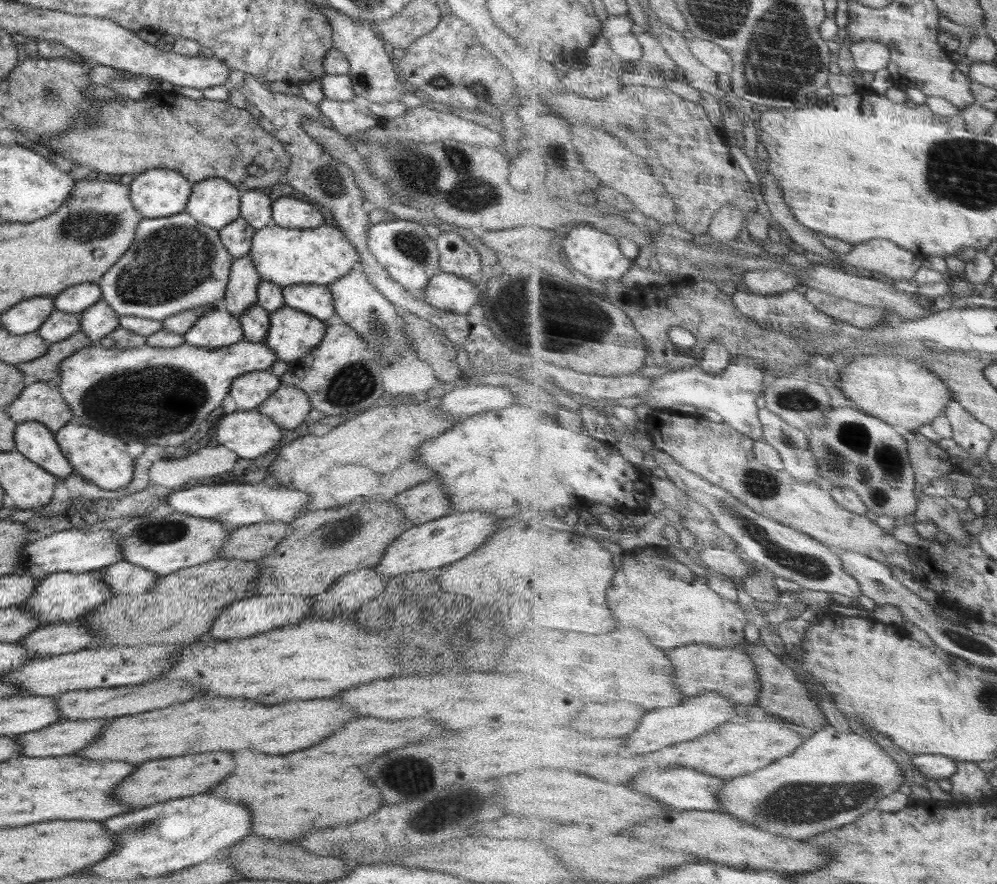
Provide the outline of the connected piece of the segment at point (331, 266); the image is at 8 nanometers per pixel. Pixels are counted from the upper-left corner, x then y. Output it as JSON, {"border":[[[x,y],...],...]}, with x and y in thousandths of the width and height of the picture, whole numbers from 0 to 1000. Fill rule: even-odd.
{"border":[[[277,253],[260,258],[253,268],[249,288],[262,316],[282,325],[330,322],[360,302],[361,291],[341,259],[327,253],[315,259],[292,259]]]}

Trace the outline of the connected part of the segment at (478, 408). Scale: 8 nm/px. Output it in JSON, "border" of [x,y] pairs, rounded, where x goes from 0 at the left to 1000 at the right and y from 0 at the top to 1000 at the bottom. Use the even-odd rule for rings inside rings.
{"border":[[[467,437],[453,439],[451,446],[443,452],[443,464],[449,464],[455,471],[473,471],[487,464],[499,464],[518,457],[518,448],[502,437]]]}

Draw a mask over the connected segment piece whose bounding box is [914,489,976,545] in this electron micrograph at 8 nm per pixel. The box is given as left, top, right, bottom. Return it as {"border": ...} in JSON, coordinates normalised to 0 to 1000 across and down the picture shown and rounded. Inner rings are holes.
{"border":[[[928,553],[922,558],[921,577],[917,581],[919,592],[936,589],[943,601],[951,604],[952,611],[961,612],[963,617],[971,617],[976,612],[979,601],[967,597],[963,590],[963,578],[949,562],[933,561]]]}

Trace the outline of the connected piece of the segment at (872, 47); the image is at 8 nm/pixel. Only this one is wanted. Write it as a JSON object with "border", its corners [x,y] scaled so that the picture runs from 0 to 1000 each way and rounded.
{"border":[[[869,44],[865,49],[854,49],[856,64],[859,75],[865,81],[881,81],[890,77],[895,71],[893,54],[885,48]]]}

